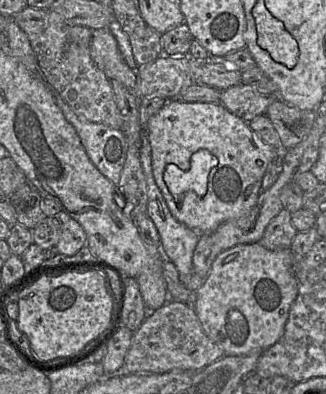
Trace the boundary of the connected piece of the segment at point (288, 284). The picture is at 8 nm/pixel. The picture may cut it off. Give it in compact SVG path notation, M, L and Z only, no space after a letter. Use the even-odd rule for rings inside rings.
M248 243L235 245L218 254L202 286L193 293L193 309L205 334L223 350L224 355L264 352L282 337L291 305L299 293L294 268L289 248L269 250L260 243Z

